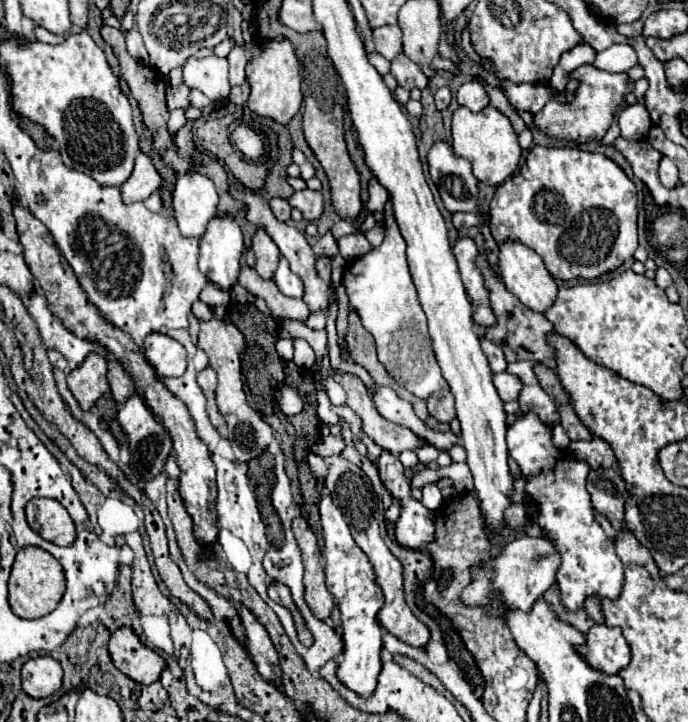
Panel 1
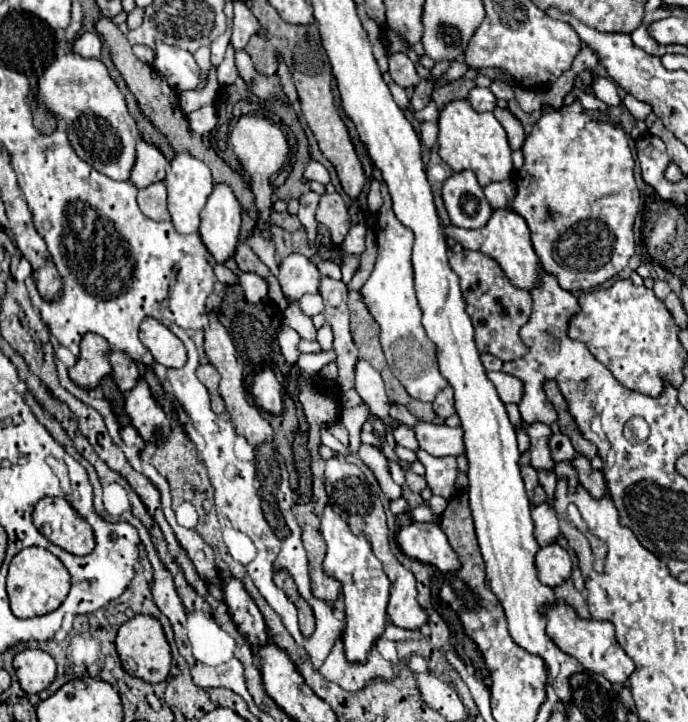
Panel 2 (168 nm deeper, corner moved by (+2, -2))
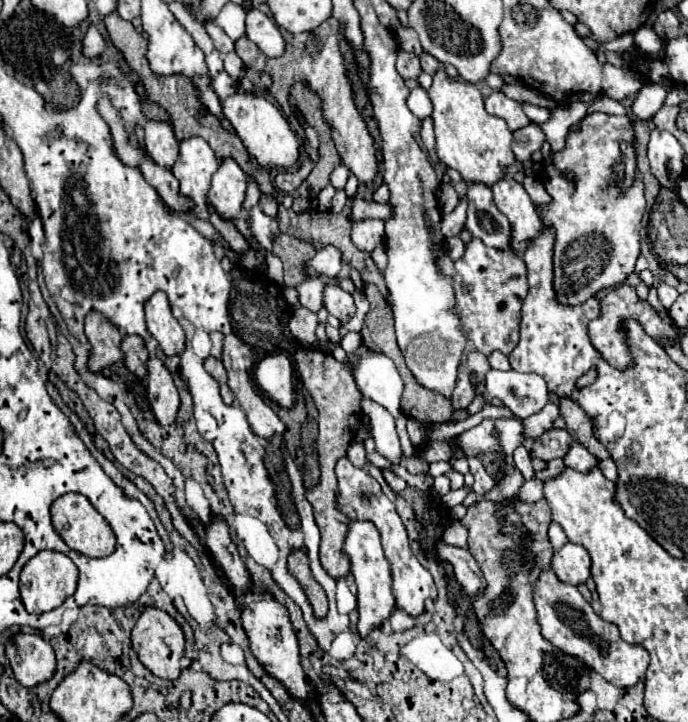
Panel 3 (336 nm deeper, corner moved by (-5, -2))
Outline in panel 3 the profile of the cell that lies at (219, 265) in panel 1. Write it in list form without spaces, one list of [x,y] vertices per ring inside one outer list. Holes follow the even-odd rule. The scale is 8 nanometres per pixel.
[[[223,160],[213,176],[209,202],[225,222],[233,222],[235,218],[239,218],[243,210],[245,190],[247,190],[247,176],[233,160]]]

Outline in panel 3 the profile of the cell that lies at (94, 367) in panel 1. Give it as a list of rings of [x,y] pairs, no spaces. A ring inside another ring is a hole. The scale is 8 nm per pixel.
[[[89,312],[85,318],[85,336],[91,344],[91,354],[89,354],[89,370],[91,372],[101,372],[105,366],[111,366],[123,358],[123,352],[119,348],[121,344],[121,332],[103,320],[99,314]]]

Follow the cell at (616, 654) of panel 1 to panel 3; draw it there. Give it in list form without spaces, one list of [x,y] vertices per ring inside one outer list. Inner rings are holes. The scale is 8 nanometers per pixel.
[[[547,570],[541,572],[533,590],[533,600],[539,616],[539,624],[543,624],[543,638],[547,638],[555,648],[583,660],[589,668],[599,672],[607,682],[629,688],[635,686],[649,666],[649,654],[641,646],[631,646],[623,642],[619,628],[611,622],[599,618],[591,604],[581,596],[577,586],[559,582],[557,576]]]

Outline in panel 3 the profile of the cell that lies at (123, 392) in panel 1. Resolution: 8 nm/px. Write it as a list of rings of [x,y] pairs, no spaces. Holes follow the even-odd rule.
[[[125,336],[121,342],[121,350],[125,354],[125,366],[135,378],[145,378],[147,376],[147,350],[145,344],[139,336]]]

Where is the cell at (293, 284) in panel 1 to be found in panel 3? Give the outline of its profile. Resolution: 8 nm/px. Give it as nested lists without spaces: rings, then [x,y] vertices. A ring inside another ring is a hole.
[[[325,246],[323,250],[315,252],[313,258],[305,262],[305,272],[313,278],[317,276],[335,276],[343,268],[341,252],[335,246]]]

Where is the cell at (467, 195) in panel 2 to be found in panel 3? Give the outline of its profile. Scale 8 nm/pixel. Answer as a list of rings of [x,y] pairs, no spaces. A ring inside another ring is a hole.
[[[481,182],[467,184],[465,198],[467,198],[465,230],[469,230],[471,236],[479,238],[485,246],[509,250],[511,224],[507,216],[497,210],[491,188]]]

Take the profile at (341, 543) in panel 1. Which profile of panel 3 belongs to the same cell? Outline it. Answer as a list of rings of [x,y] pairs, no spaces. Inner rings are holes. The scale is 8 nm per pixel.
[[[351,520],[347,524],[349,532],[345,538],[343,552],[351,562],[351,574],[357,584],[357,610],[359,610],[359,624],[357,630],[365,638],[373,628],[379,628],[395,610],[395,596],[391,590],[391,566],[383,554],[383,546],[379,540],[379,532],[373,522],[367,520]]]

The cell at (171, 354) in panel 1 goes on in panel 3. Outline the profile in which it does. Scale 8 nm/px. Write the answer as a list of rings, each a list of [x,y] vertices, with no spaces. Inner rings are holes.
[[[163,292],[153,294],[145,304],[149,334],[159,342],[165,356],[181,356],[185,350],[185,332],[171,314],[171,306]]]

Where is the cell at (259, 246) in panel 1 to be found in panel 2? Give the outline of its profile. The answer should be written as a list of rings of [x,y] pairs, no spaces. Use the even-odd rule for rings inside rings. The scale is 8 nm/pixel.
[[[246,114],[246,116],[240,116],[234,122],[234,126],[230,130],[230,144],[234,148],[234,154],[236,154],[238,162],[242,164],[242,168],[250,176],[250,186],[252,186],[252,192],[256,194],[256,206],[260,210],[260,222],[258,222],[258,226],[264,230],[266,236],[270,236],[270,230],[266,228],[268,210],[272,206],[272,200],[270,200],[270,196],[272,196],[270,178],[288,162],[290,146],[288,146],[286,134],[282,132],[280,126],[272,124],[268,118],[254,116],[254,114]]]

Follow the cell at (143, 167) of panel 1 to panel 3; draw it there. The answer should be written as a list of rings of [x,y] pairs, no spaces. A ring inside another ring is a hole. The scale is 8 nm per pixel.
[[[145,122],[145,150],[157,166],[171,168],[179,156],[179,142],[173,136],[173,128],[165,122]]]

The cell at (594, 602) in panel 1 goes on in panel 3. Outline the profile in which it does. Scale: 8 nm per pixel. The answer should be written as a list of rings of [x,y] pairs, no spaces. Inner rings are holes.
[[[555,458],[555,460],[547,462],[547,466],[545,466],[543,470],[537,470],[535,476],[537,476],[539,480],[551,480],[551,478],[559,476],[563,470],[565,470],[565,462],[563,462],[561,458]]]

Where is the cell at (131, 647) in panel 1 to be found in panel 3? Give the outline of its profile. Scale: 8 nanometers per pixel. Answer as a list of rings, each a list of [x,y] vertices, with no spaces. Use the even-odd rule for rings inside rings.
[[[147,608],[133,632],[131,632],[131,642],[133,642],[133,650],[137,654],[137,658],[143,662],[143,666],[147,666],[147,670],[151,670],[155,676],[163,678],[163,680],[175,680],[181,674],[181,658],[183,658],[183,650],[185,650],[185,636],[181,626],[163,610],[159,608]]]

